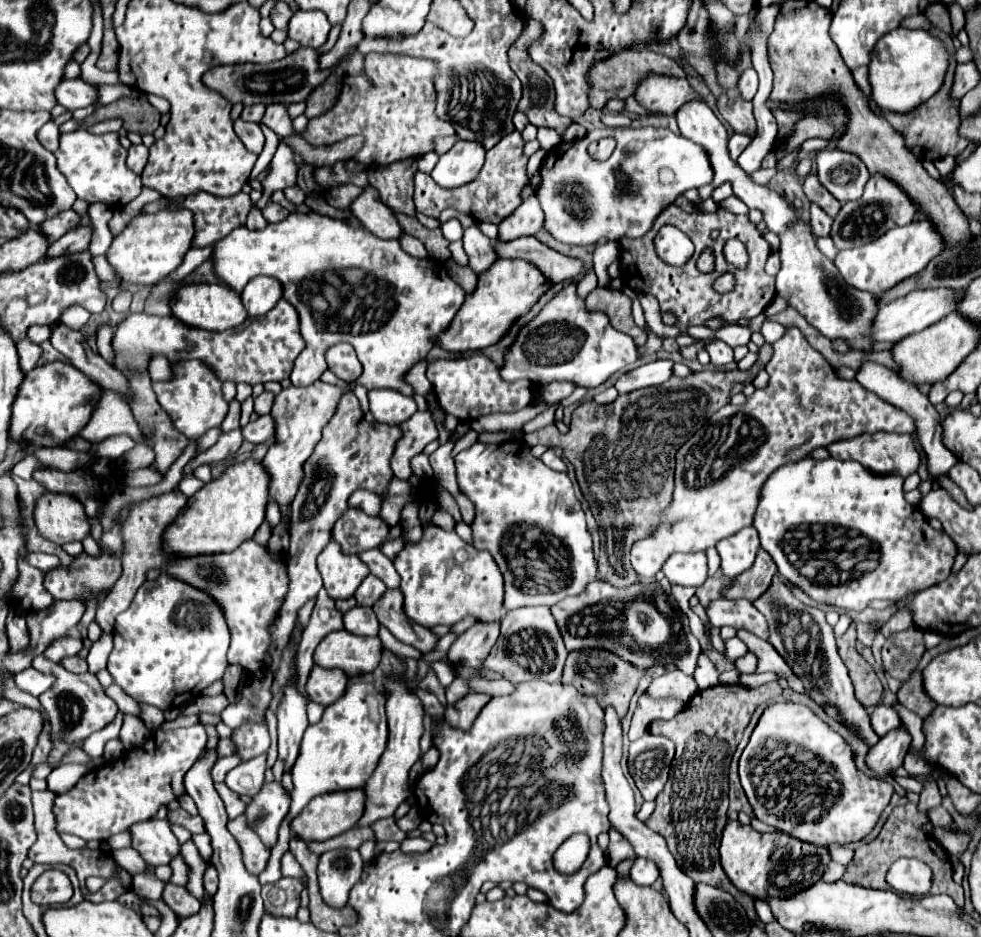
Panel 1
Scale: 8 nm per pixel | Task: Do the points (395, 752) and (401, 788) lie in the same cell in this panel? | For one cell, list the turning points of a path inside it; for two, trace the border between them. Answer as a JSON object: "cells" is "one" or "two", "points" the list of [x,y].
{"cells":"one","points":[[400,769]]}

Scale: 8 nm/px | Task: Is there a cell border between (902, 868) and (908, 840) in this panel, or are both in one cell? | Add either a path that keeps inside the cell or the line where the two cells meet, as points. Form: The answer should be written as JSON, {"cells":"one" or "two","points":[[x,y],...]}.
{"cells":"two","points":[[890,889],[886,881],[886,875],[891,865],[900,858],[916,858],[926,862],[926,865],[932,870],[933,877],[929,895]]}

